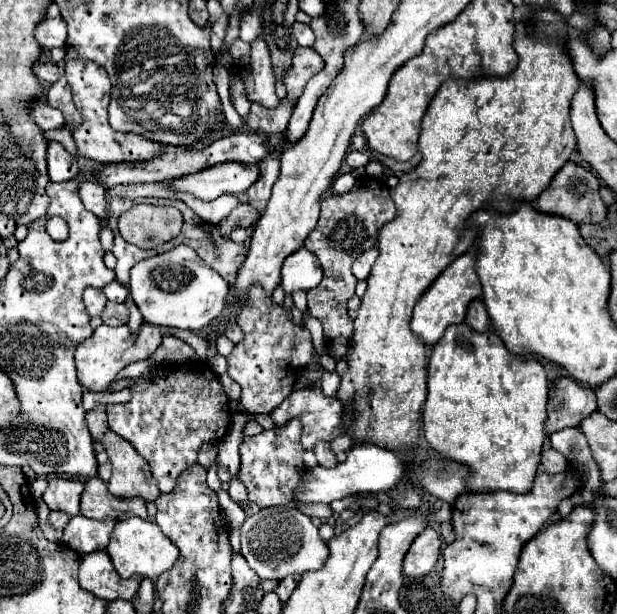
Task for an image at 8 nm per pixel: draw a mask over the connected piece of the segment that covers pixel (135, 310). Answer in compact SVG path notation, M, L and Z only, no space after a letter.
M127 297L127 301L125 301L125 305L129 307L129 323L127 323L127 325L131 325L131 331L133 331L133 333L137 333L137 329L139 329L139 325L143 323L143 315L141 315L141 311L139 311L139 307L135 305L135 301L133 301L131 297Z

